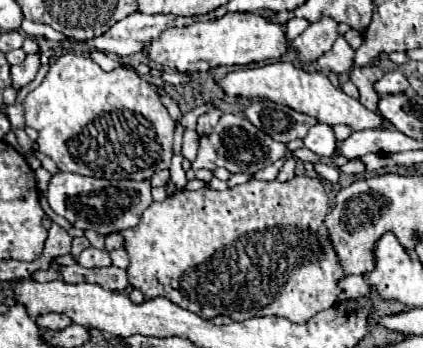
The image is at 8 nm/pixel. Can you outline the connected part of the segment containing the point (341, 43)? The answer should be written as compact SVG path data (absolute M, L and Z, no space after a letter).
M337 37L337 41L333 43L333 49L329 53L325 53L323 57L319 57L317 63L319 63L319 67L323 71L347 73L351 61L353 61L353 49L351 49L351 45L345 41L345 37Z

